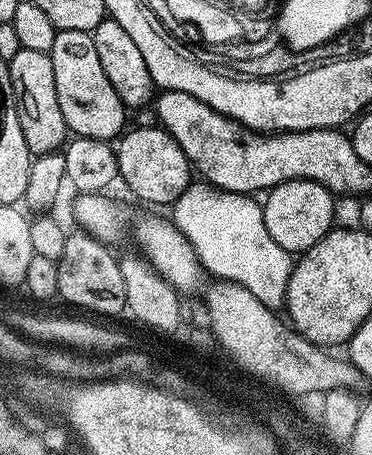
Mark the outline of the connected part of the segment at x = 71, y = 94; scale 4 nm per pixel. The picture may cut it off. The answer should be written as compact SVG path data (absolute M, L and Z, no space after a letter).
M69 29L59 30L51 54L54 63L54 87L58 91L58 107L62 107L62 119L66 119L69 130L75 136L99 141L111 142L119 138L126 129L126 110L114 87L110 87L106 71L102 71L102 63L98 60L98 50L94 48L92 34Z

